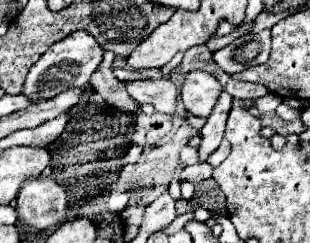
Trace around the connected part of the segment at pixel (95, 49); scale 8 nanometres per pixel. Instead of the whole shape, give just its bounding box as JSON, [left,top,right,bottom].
[22,30,104,102]

